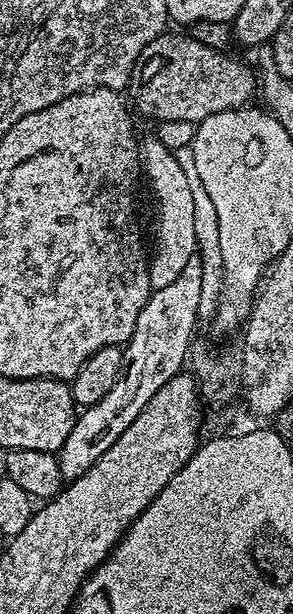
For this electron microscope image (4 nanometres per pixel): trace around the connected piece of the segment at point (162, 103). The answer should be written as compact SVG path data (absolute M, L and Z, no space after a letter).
M167 31L140 51L130 72L129 93L133 108L151 117L151 122L184 119L197 123L220 111L243 108L253 93L255 96L256 76L245 60L237 61L192 36Z

